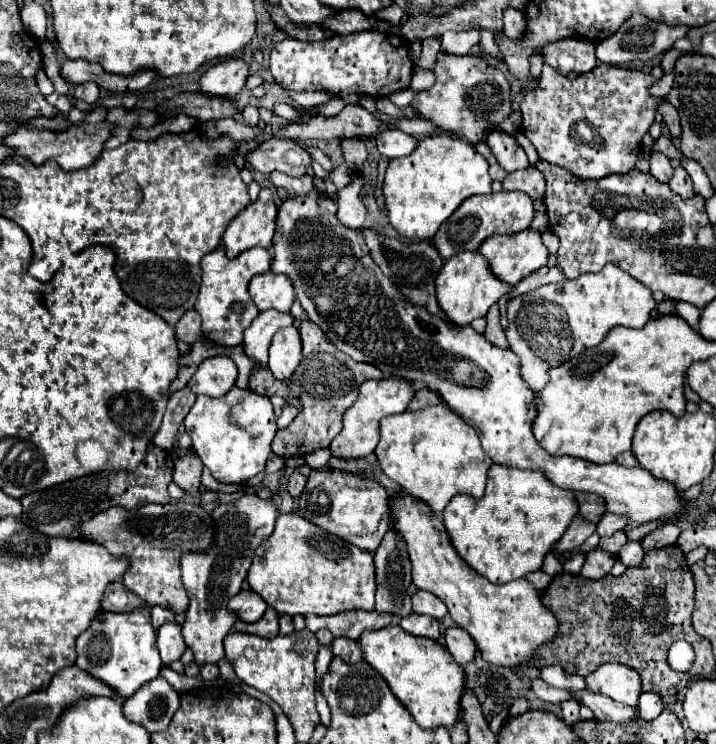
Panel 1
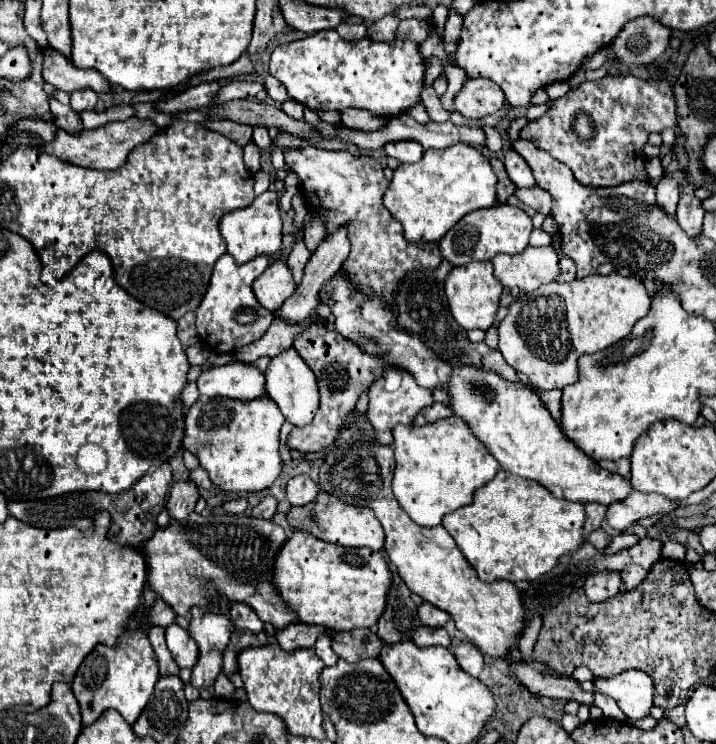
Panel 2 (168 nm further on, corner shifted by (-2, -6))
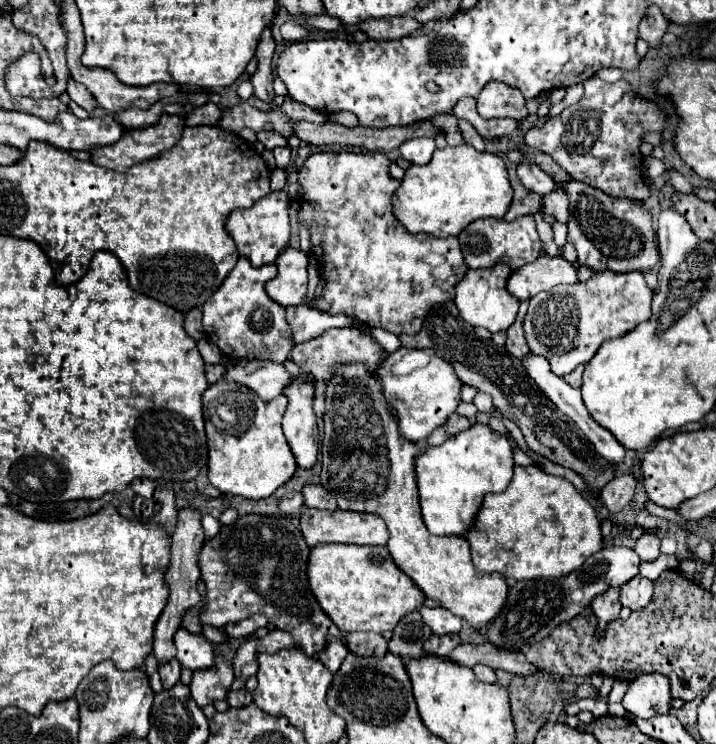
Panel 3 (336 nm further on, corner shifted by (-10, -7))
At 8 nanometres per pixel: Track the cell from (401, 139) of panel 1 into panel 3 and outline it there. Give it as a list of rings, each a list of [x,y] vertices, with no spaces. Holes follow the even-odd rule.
[[[412,138],[406,140],[400,148],[400,154],[410,164],[428,164],[432,158],[432,152],[436,150],[436,144],[432,138]]]

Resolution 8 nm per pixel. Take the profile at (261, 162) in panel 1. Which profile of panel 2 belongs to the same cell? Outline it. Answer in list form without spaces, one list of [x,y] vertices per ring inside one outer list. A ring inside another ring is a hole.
[[[304,147],[286,151],[286,163],[300,177],[308,211],[324,219],[326,235],[340,227],[348,229],[350,255],[342,263],[342,273],[348,275],[352,287],[364,295],[380,297],[394,307],[394,295],[408,273],[420,269],[434,269],[442,263],[438,243],[412,243],[402,235],[402,225],[392,219],[382,205],[382,195],[390,181],[382,173],[376,157],[354,157],[348,151],[324,151],[318,147]]]

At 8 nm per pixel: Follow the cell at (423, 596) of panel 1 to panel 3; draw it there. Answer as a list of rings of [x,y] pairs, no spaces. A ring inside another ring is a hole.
[[[420,608],[420,614],[424,618],[424,622],[432,628],[434,634],[450,634],[450,632],[458,632],[462,626],[462,620],[458,616],[454,616],[452,612],[448,612],[446,608]]]

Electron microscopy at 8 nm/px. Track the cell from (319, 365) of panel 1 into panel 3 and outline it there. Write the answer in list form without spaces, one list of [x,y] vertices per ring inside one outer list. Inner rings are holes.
[[[332,328],[328,332],[324,332],[322,336],[308,340],[304,344],[296,344],[290,352],[290,358],[308,374],[312,374],[316,378],[316,392],[320,392],[320,398],[316,398],[314,404],[314,412],[316,416],[324,416],[326,414],[326,398],[324,398],[324,390],[328,386],[328,380],[336,376],[336,366],[338,364],[364,364],[368,368],[368,372],[372,372],[372,368],[376,368],[376,362],[380,358],[380,344],[374,342],[370,336],[362,334],[358,328]]]

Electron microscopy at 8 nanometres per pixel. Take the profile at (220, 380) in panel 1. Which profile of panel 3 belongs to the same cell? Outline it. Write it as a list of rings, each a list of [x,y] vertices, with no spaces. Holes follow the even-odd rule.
[[[238,360],[228,364],[228,370],[222,376],[222,380],[230,380],[240,386],[246,386],[252,392],[256,392],[262,400],[272,400],[290,382],[290,374],[284,370],[282,364],[276,362]]]

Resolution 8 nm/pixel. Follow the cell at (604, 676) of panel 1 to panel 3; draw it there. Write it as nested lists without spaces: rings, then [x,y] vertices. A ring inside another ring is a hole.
[[[642,674],[628,684],[622,706],[638,718],[654,718],[670,710],[670,684],[666,676]]]

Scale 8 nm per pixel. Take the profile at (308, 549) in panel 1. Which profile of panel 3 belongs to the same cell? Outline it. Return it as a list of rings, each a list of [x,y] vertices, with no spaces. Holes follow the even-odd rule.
[[[318,544],[316,548],[310,550],[308,556],[308,584],[310,590],[316,598],[316,602],[322,606],[324,614],[346,634],[346,632],[358,632],[358,630],[368,630],[368,632],[386,632],[392,630],[406,612],[416,610],[422,606],[424,594],[400,568],[396,568],[392,556],[388,554],[386,546],[370,546],[370,548],[360,548],[360,546],[346,546],[346,544]]]

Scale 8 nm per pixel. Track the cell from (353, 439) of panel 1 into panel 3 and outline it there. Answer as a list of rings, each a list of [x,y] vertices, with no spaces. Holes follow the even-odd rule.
[[[406,348],[396,350],[394,354],[388,356],[388,360],[384,362],[384,366],[380,368],[380,380],[384,386],[384,398],[388,402],[388,406],[396,412],[398,418],[398,432],[402,438],[412,440],[414,444],[424,444],[428,434],[444,424],[444,420],[456,410],[456,406],[460,404],[460,380],[456,380],[456,374],[452,372],[452,366],[444,360],[438,360],[438,356],[432,354],[430,362],[424,368],[414,370],[408,376],[402,378],[394,378],[390,368],[392,362],[400,360],[406,354]]]

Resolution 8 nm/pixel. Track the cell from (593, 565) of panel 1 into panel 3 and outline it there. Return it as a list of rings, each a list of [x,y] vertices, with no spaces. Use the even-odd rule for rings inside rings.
[[[610,586],[604,594],[596,596],[596,600],[592,600],[590,606],[592,606],[592,610],[598,616],[602,626],[616,620],[620,616],[620,608],[622,608],[622,604],[620,604],[620,588]]]

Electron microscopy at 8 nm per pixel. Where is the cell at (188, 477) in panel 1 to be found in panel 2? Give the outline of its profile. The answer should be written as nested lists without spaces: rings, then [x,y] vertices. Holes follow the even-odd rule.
[[[174,483],[170,487],[170,495],[168,495],[168,503],[166,503],[166,511],[168,511],[170,519],[188,521],[198,499],[200,499],[200,495],[198,495],[198,489],[194,483]]]

